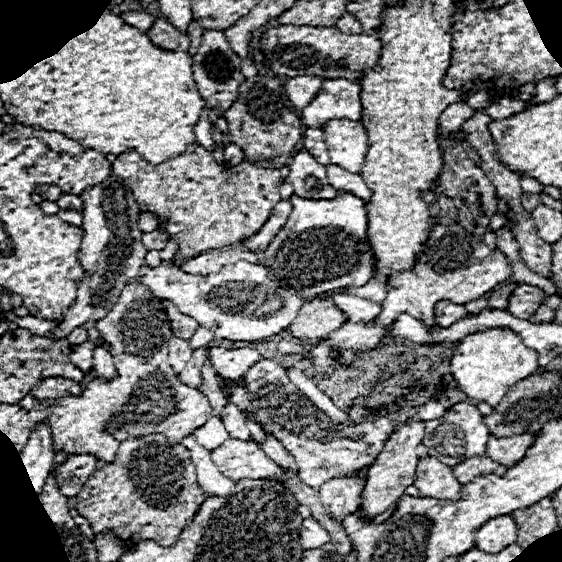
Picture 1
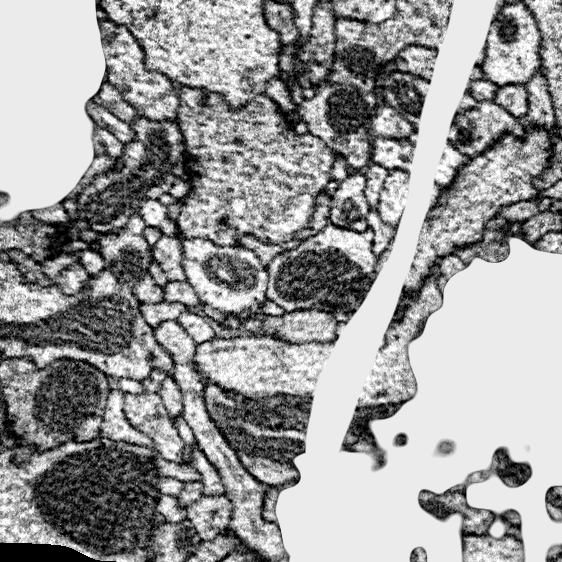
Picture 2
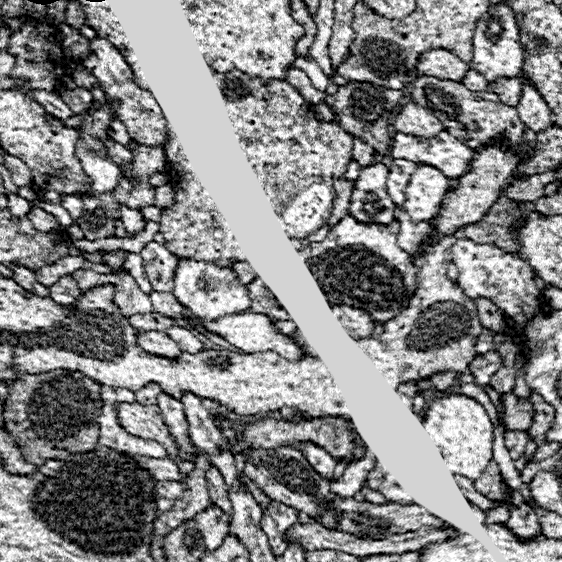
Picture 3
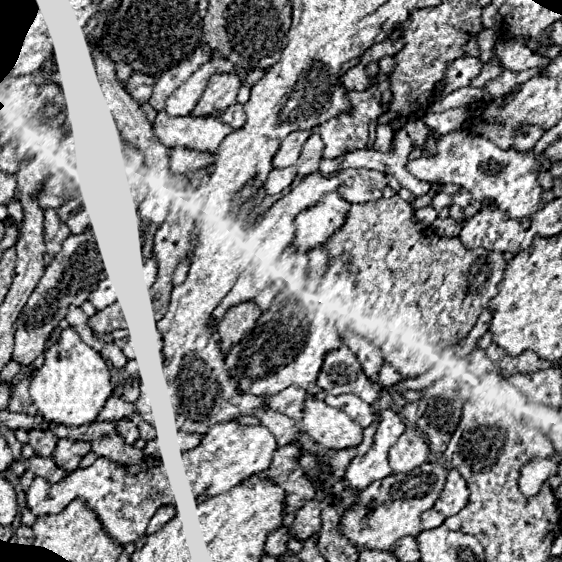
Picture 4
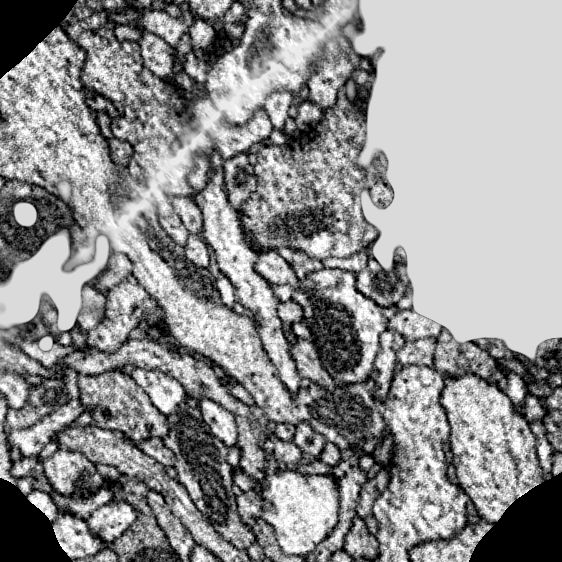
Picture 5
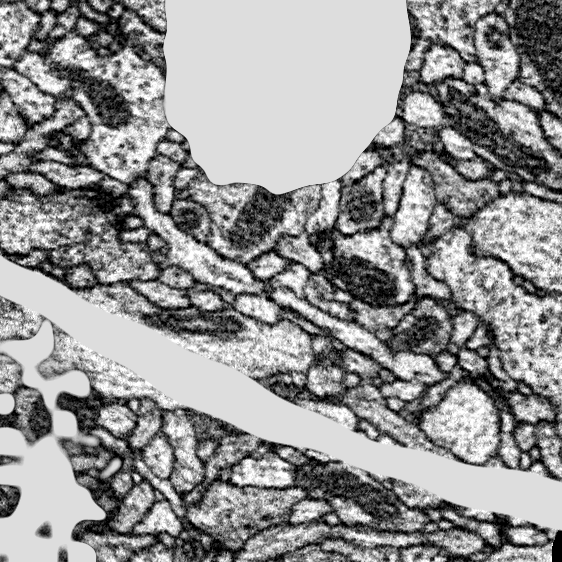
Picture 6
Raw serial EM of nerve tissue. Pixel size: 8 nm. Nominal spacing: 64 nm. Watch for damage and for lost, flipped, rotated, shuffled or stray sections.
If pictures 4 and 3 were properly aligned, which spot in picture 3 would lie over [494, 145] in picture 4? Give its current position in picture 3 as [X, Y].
[72, 150]

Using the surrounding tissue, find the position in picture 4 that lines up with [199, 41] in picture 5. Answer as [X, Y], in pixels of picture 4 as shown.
[491, 105]

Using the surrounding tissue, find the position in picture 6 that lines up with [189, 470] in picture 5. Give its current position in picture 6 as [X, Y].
[340, 503]

